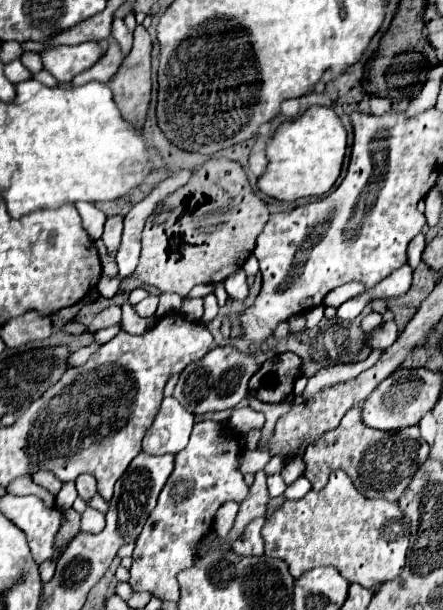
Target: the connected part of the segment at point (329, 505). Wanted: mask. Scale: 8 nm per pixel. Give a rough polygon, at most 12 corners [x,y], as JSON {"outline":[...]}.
{"outline":[[342,471],[286,501],[266,555],[374,589],[406,565],[398,503]]}

